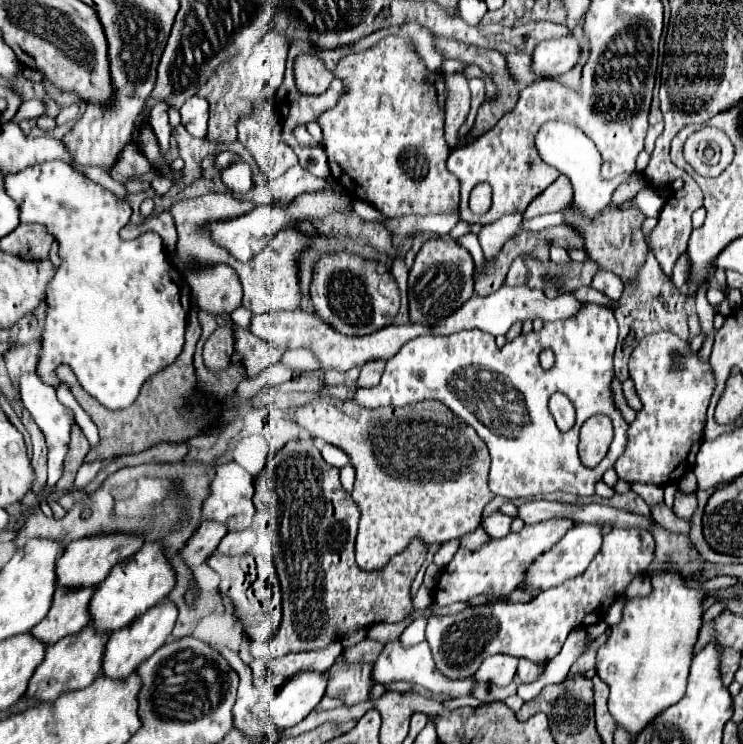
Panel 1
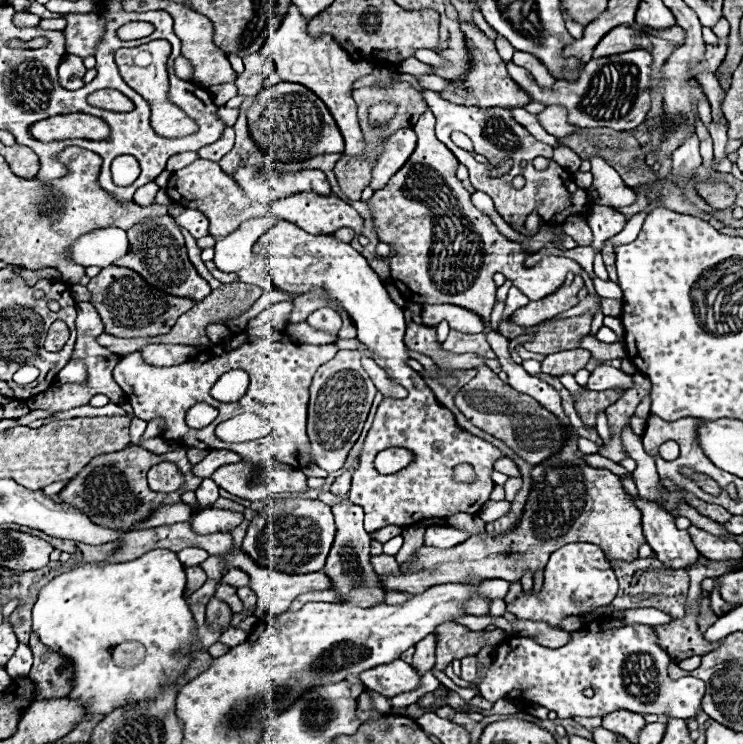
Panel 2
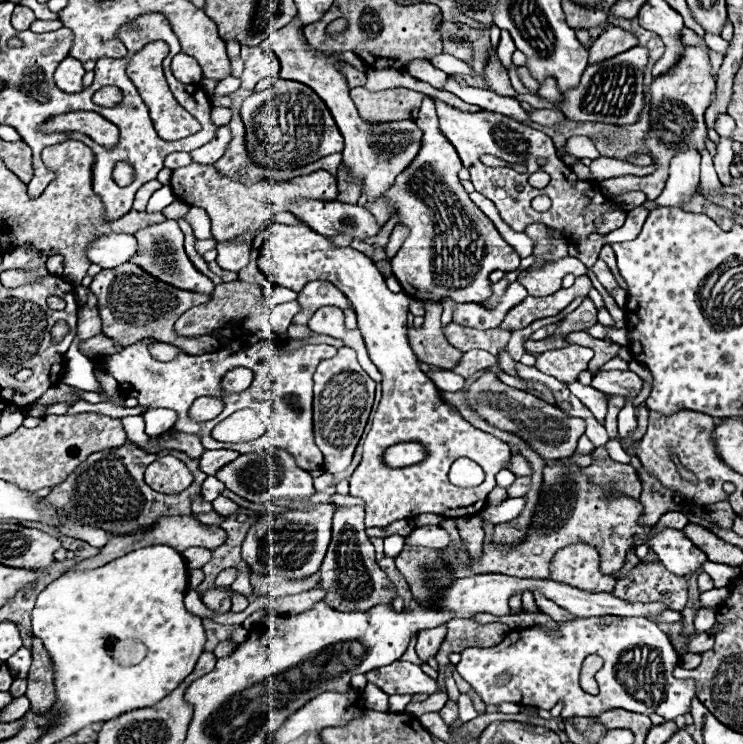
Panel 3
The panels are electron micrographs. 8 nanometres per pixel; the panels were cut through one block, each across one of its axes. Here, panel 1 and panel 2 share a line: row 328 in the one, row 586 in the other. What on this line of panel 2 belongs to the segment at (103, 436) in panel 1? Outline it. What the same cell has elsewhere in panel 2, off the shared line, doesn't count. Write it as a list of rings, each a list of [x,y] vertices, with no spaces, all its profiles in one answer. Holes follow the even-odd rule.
[[[188,566],[186,568],[186,576],[188,576],[188,582],[186,582],[186,596],[190,596],[192,592],[196,592],[204,582],[206,582],[206,574],[200,566]]]

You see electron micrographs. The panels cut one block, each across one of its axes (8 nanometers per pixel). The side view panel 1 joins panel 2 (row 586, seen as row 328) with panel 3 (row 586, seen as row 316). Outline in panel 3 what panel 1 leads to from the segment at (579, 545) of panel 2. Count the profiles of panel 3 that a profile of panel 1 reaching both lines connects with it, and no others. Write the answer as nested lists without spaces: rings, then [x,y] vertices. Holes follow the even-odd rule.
[[[570,544],[556,552],[548,580],[560,580],[560,584],[572,584],[586,592],[614,592],[616,584],[612,574],[600,572],[600,554],[590,544]]]

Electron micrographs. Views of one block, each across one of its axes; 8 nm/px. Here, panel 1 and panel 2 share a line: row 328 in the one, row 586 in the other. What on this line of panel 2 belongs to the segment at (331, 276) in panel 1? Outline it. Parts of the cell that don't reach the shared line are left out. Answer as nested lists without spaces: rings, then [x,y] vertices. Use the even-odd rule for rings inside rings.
[[[344,498],[338,504],[332,504],[332,512],[336,518],[336,540],[330,548],[328,560],[326,560],[326,574],[330,576],[334,590],[342,596],[346,596],[346,604],[360,604],[364,608],[372,606],[372,604],[380,604],[384,602],[384,594],[386,590],[380,588],[378,582],[378,574],[372,570],[370,566],[370,536],[368,532],[362,528],[362,520],[364,520],[364,510],[354,506],[348,498]]]

